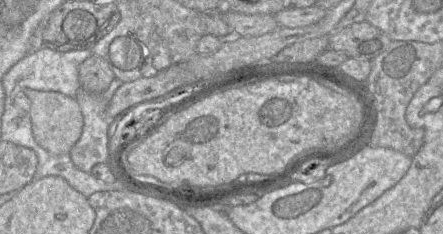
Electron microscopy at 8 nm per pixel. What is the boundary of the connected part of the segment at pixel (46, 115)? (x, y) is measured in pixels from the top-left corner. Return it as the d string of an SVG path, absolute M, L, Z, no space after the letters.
M24 89L24 92L30 100L31 125L35 141L51 154L69 154L83 129L83 116L76 98L55 91Z

